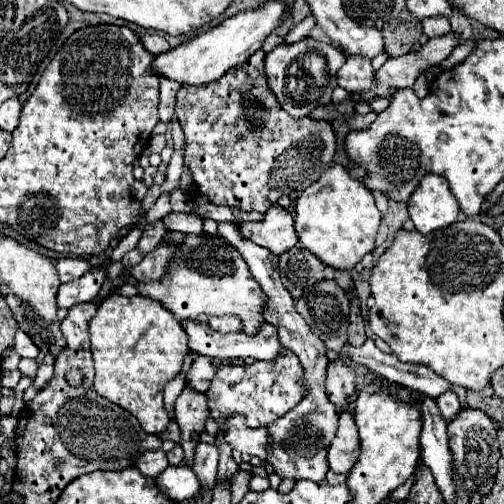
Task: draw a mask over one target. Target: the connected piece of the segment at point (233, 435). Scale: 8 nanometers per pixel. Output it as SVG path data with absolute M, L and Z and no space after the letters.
M234 417L226 433L226 441L228 445L232 445L232 449L238 449L240 453L248 453L250 457L258 457L262 461L268 457L270 437L266 427L250 429L244 425L244 417Z

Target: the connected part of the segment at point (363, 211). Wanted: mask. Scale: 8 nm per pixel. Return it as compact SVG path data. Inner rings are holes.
M332 165L316 183L306 187L296 199L294 223L296 223L298 241L302 243L302 247L314 253L324 265L334 267L334 269L352 269L358 261L362 261L366 253L374 249L380 219L382 219L382 213L378 211L370 189L366 189L364 183L360 183L358 179L350 177L350 173L342 165Z

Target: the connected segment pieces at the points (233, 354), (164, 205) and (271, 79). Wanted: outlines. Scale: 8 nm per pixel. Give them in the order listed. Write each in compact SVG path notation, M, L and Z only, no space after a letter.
M184 319L184 321L180 321L180 325L190 337L190 343L188 343L190 351L194 351L198 355L212 357L212 359L220 359L222 363L226 363L230 359L246 359L246 357L252 357L252 359L274 359L278 355L278 351L282 349L282 345L278 341L278 335L276 335L276 327L270 325L270 323L262 325L262 329L260 329L260 333L256 337L248 337L244 331L230 333L230 335L220 335L214 329L210 329L206 323L196 323L194 319Z
M162 195L156 205L150 209L148 213L148 223L156 223L158 219L162 219L164 215L168 215L172 209L170 209L170 197L168 195Z
M304 39L296 45L282 43L266 55L264 71L268 77L268 87L276 95L280 107L292 117L306 117L318 105L332 101L332 91L336 87L336 71L344 65L346 57L340 49L314 39Z

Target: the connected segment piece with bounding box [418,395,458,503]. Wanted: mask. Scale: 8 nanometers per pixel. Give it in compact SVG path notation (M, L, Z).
M420 395L422 405L422 435L420 435L420 461L428 465L434 475L436 487L444 501L456 501L456 483L452 479L452 455L448 449L446 421L440 417L440 409L434 399Z

